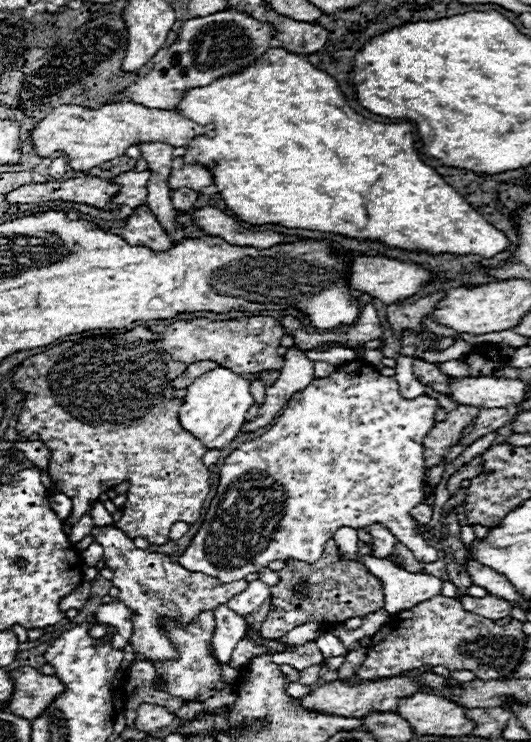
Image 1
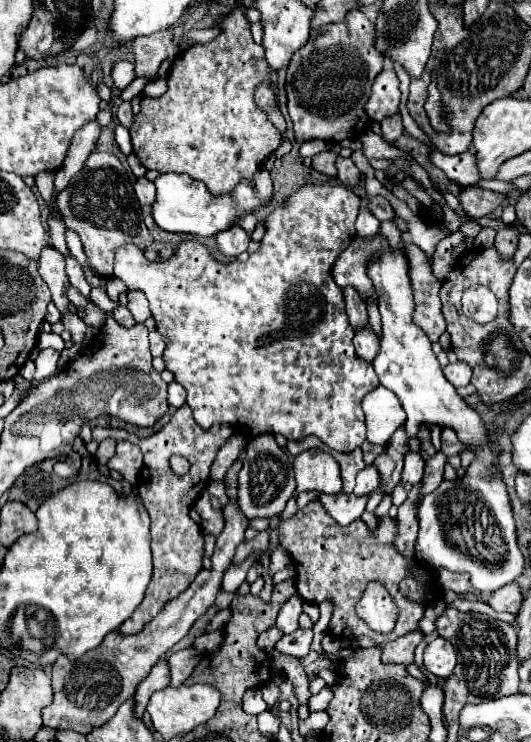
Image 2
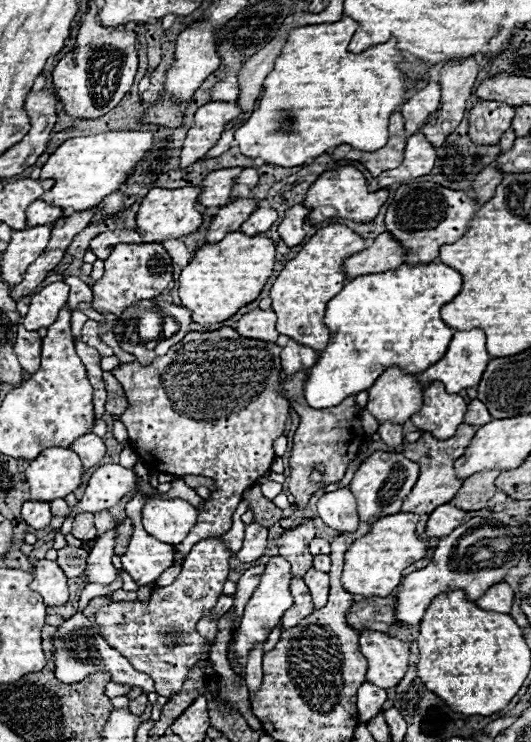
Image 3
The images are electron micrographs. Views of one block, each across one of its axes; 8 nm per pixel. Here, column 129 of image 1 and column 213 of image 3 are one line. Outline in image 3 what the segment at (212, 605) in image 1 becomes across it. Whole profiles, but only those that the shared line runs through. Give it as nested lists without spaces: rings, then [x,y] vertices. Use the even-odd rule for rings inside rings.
[[[206,538],[184,558],[180,578],[170,586],[154,590],[148,604],[108,602],[96,612],[96,624],[106,642],[128,658],[138,672],[148,674],[160,696],[178,694],[186,672],[202,658],[206,642],[196,632],[196,622],[216,606],[230,570],[230,554],[230,548],[220,538]]]

